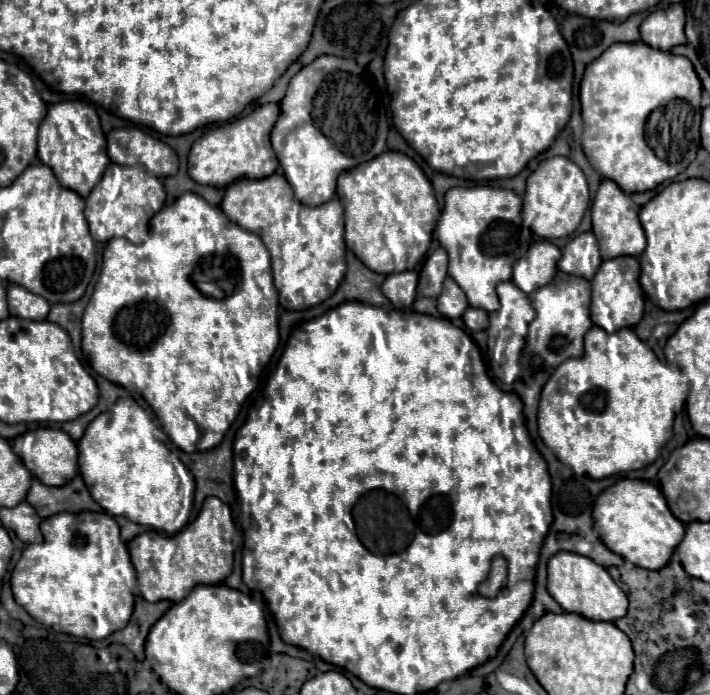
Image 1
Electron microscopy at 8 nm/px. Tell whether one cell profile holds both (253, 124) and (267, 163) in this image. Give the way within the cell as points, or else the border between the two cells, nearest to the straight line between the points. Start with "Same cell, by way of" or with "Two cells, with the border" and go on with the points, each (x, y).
Same cell, by way of (270, 162)

